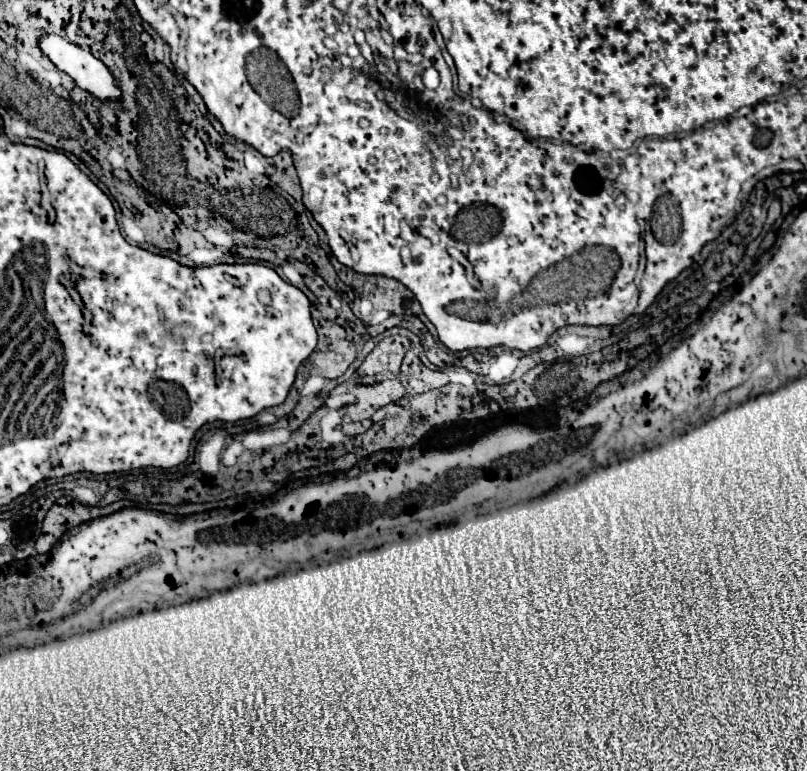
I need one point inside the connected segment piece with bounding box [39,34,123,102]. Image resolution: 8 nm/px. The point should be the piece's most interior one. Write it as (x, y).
(90, 74)

